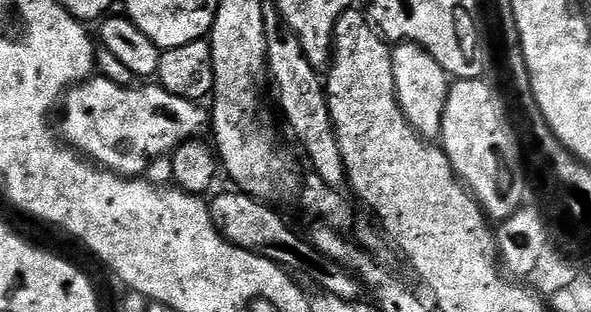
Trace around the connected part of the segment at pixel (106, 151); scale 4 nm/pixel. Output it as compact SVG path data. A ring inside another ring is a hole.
M97 74L69 86L62 99L63 138L79 152L87 153L102 167L119 175L132 177L147 172L151 160L179 147L206 123L205 108L203 111L195 98L176 94L159 82L152 82L149 87L123 87L123 82Z

